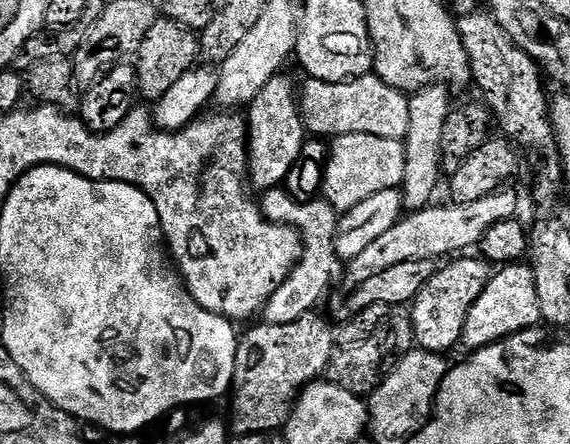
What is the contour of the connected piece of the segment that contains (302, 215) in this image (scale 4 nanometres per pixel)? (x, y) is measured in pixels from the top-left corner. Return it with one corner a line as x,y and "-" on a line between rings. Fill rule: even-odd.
283,186
272,187
259,196
260,212
269,223
281,223
295,227
300,232
302,250
296,267
274,289
268,298
268,304
262,309
263,322
274,325
286,325
286,321
298,321
298,317
315,312
320,298
328,291
332,283
332,270
338,266
336,257
336,224
338,212
328,204
327,199
315,197
308,201
296,200

